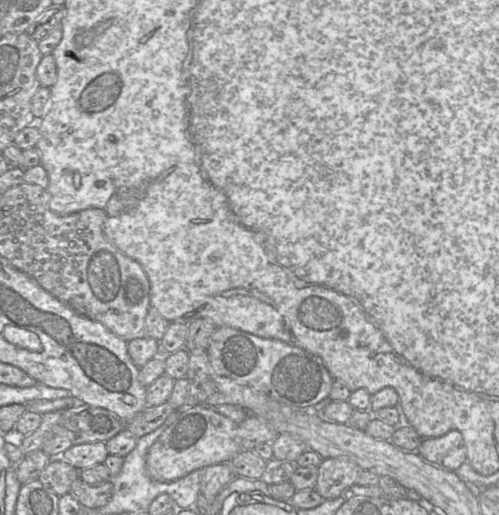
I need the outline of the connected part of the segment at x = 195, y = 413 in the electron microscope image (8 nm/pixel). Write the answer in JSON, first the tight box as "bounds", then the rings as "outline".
{"bounds":[146,405,240,482],"outline":[[[195,405],[182,407],[178,411],[177,419],[160,435],[149,448],[146,458],[146,470],[148,475],[159,482],[172,482],[189,473],[210,465],[230,462],[240,451],[236,442],[236,430],[238,424],[230,418],[217,412],[214,407]]]}

